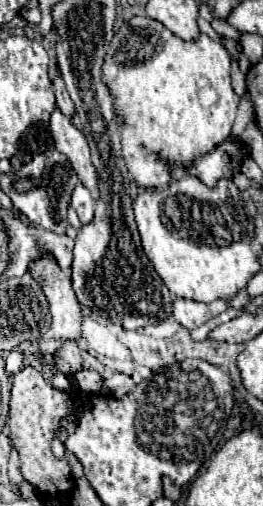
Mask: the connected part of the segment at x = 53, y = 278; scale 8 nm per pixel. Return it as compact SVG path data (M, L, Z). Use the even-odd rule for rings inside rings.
M42 255L28 265L30 275L42 287L52 315L52 331L56 339L72 339L78 341L82 337L82 313L76 293L72 289L72 281L60 271L56 259L52 255ZM62 273L62 275L60 275Z

